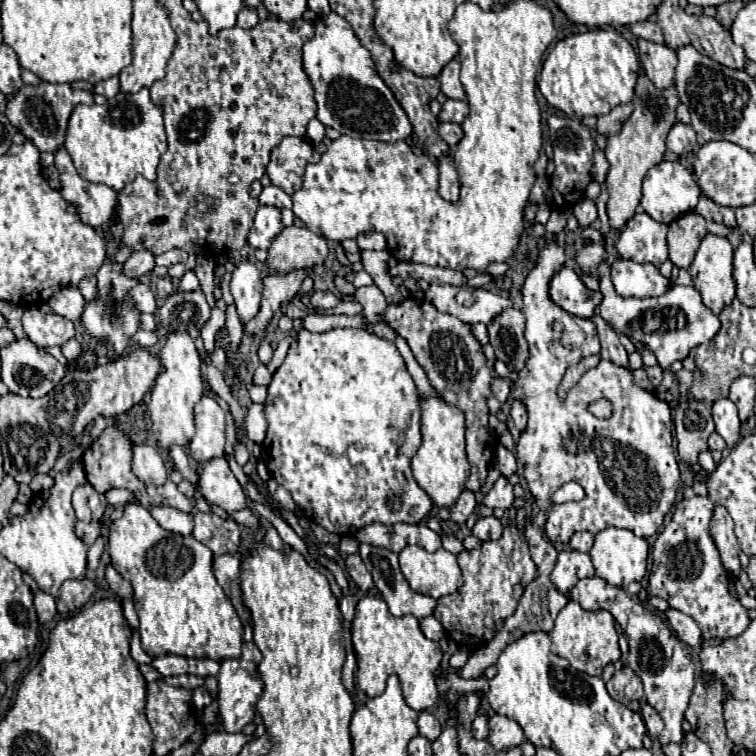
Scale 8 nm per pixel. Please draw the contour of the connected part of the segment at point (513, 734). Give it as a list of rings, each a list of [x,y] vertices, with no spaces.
[[[495,714],[489,718],[489,742],[497,748],[497,750],[505,750],[505,748],[513,748],[519,746],[525,740],[523,728],[501,714]]]

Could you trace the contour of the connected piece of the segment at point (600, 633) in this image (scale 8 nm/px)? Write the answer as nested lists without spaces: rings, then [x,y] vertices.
[[[567,602],[567,606],[559,612],[555,620],[555,628],[549,632],[551,638],[551,648],[555,654],[561,658],[569,660],[569,664],[575,670],[587,672],[591,676],[601,676],[603,668],[607,664],[613,664],[619,660],[619,644],[617,644],[617,630],[615,630],[615,620],[609,612],[585,612],[577,602]]]

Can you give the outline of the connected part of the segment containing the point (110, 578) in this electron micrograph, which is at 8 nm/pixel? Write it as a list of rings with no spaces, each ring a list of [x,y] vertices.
[[[109,564],[107,566],[107,570],[105,570],[105,580],[107,580],[107,584],[111,586],[111,590],[113,592],[117,592],[117,596],[121,596],[121,598],[131,598],[131,588],[129,588],[129,582]]]

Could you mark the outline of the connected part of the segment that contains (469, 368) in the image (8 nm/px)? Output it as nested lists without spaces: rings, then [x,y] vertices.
[[[407,298],[399,304],[391,304],[383,312],[383,320],[391,326],[399,336],[403,336],[419,362],[425,370],[429,384],[437,390],[437,394],[451,406],[457,406],[465,412],[467,424],[467,458],[471,464],[471,476],[465,484],[467,490],[479,492],[487,478],[487,468],[495,456],[497,440],[489,430],[487,418],[487,396],[491,394],[491,370],[485,366],[485,354],[479,340],[473,336],[471,326],[457,320],[455,316],[443,314],[429,300],[423,298]]]

